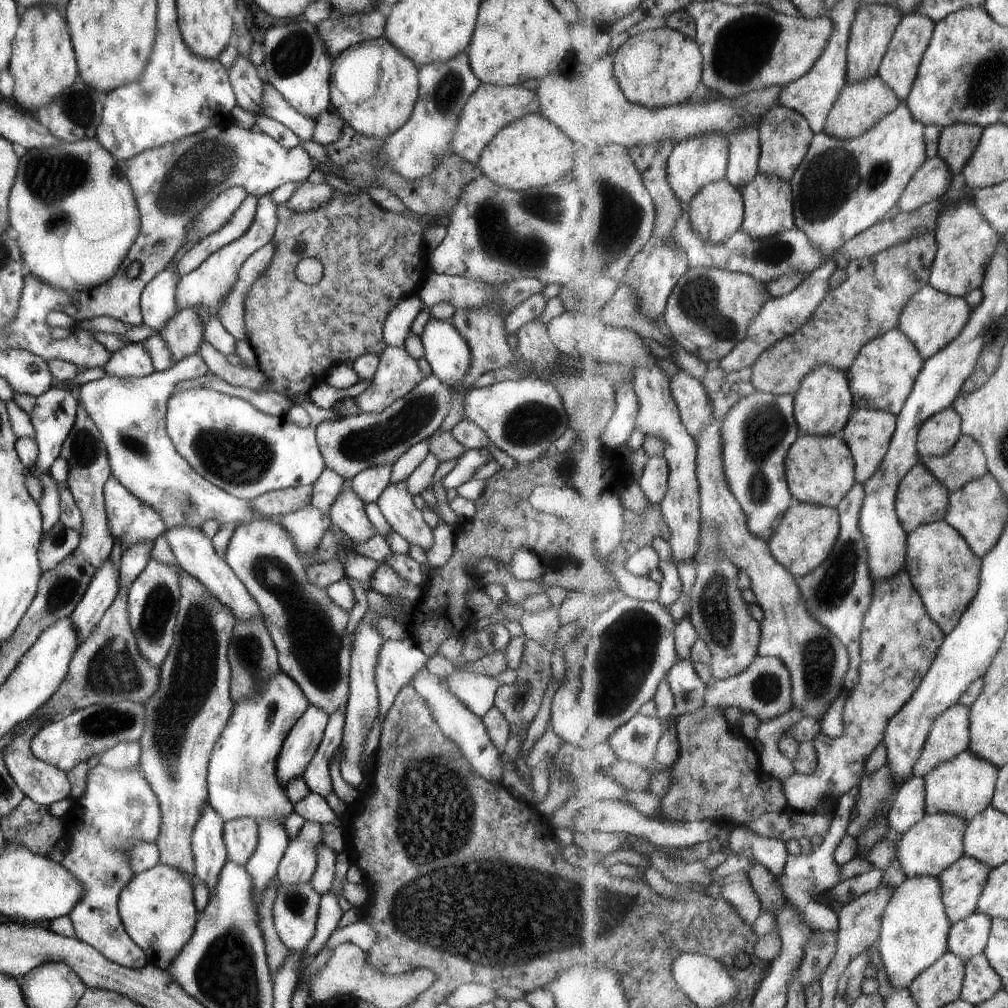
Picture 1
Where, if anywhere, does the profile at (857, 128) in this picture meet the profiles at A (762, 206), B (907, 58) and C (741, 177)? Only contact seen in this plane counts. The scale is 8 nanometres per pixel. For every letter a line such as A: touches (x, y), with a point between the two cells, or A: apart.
A: apart
B: touches (890, 88)
C: apart

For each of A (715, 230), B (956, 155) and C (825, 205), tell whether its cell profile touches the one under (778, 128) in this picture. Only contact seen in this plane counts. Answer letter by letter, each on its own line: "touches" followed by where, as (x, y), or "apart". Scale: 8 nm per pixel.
A: apart
B: apart
C: touches (805, 158)

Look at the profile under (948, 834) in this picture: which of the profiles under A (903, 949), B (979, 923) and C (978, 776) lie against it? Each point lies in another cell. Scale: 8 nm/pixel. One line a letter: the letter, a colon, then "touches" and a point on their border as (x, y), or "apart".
A: touches (922, 876)
B: apart
C: touches (949, 814)

